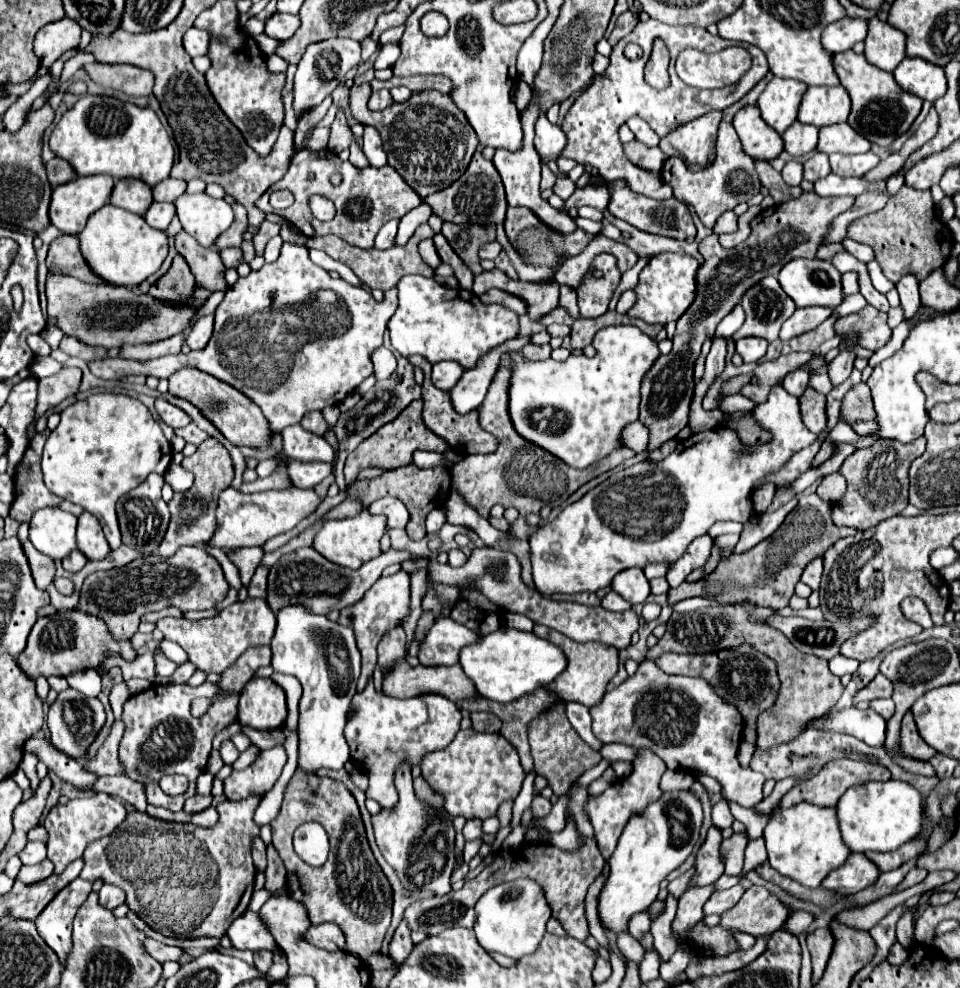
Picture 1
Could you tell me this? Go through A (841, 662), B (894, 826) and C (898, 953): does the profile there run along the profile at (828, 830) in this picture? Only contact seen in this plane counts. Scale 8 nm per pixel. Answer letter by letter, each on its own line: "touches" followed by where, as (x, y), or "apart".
A: apart
B: touches (839, 831)
C: apart

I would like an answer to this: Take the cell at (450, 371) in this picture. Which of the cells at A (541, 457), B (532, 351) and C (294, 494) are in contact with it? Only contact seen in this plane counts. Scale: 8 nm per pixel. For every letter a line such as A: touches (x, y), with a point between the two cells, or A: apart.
A: apart
B: apart
C: apart

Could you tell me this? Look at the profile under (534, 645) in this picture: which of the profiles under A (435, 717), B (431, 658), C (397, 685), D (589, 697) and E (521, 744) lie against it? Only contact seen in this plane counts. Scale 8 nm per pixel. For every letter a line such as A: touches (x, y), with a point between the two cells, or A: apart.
A: apart
B: touches (463, 647)
C: touches (468, 677)
D: touches (559, 649)
E: touches (508, 702)

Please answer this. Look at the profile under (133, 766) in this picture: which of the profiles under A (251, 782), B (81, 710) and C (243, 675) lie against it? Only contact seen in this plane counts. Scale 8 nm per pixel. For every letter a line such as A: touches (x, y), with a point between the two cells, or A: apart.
A: apart
B: apart
C: touches (225, 690)

